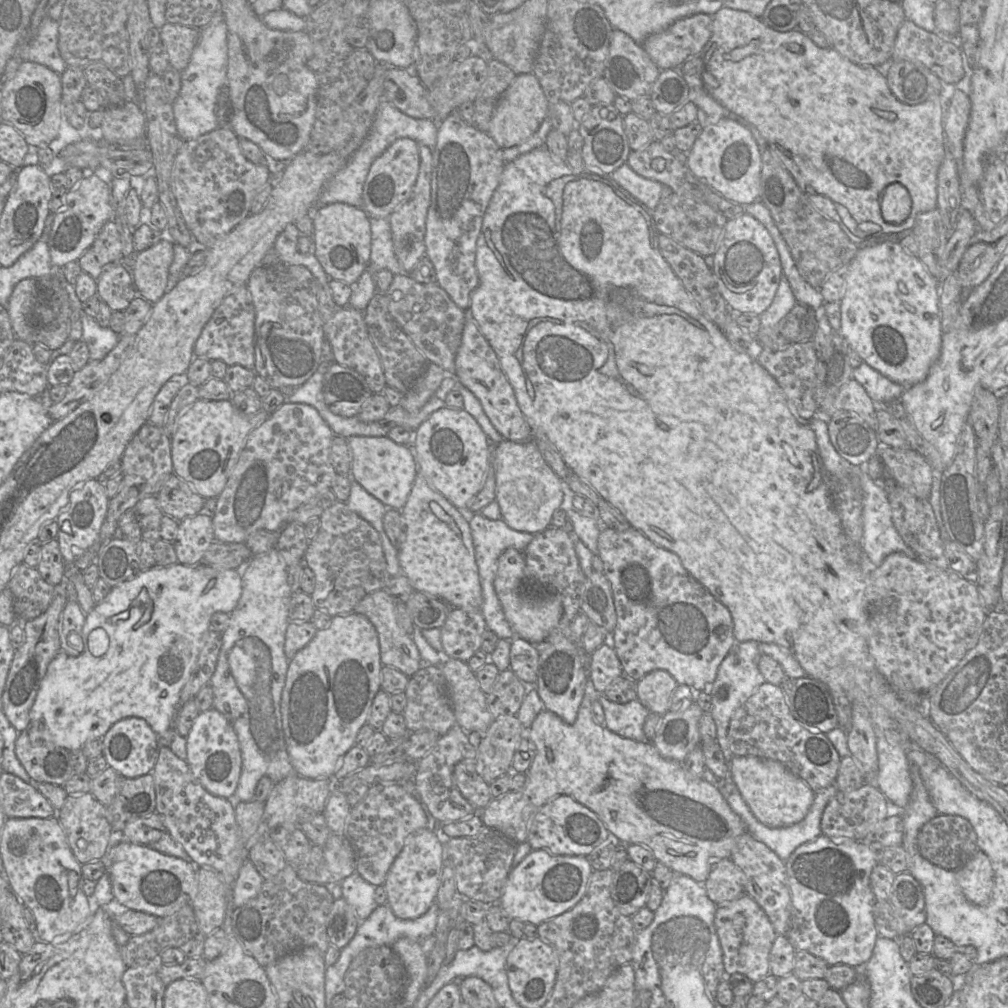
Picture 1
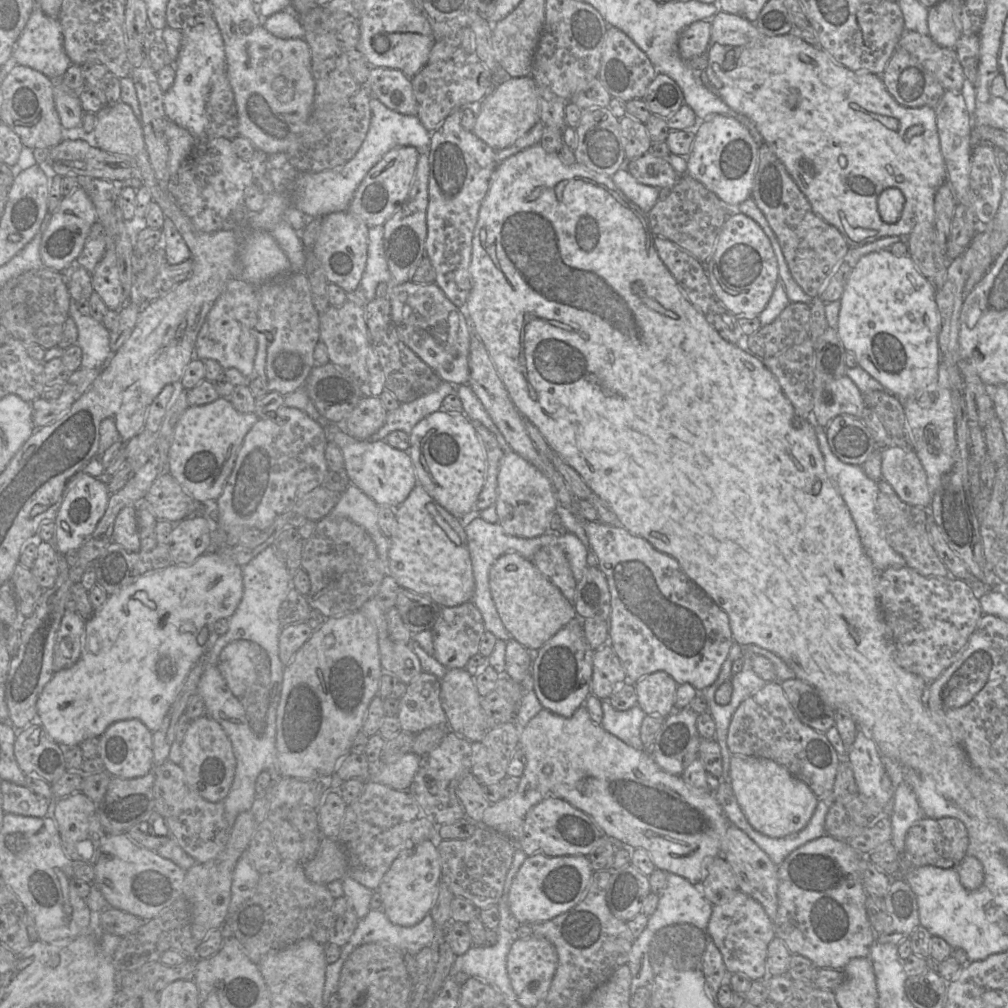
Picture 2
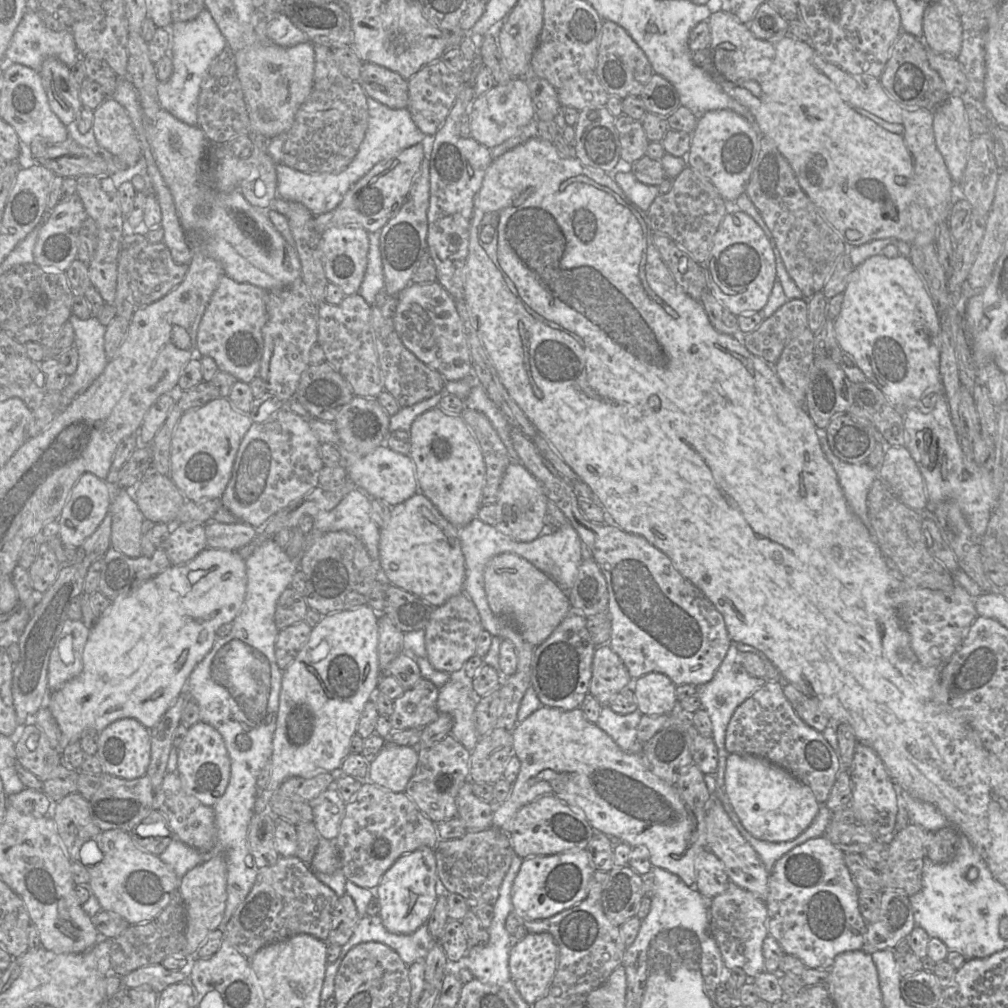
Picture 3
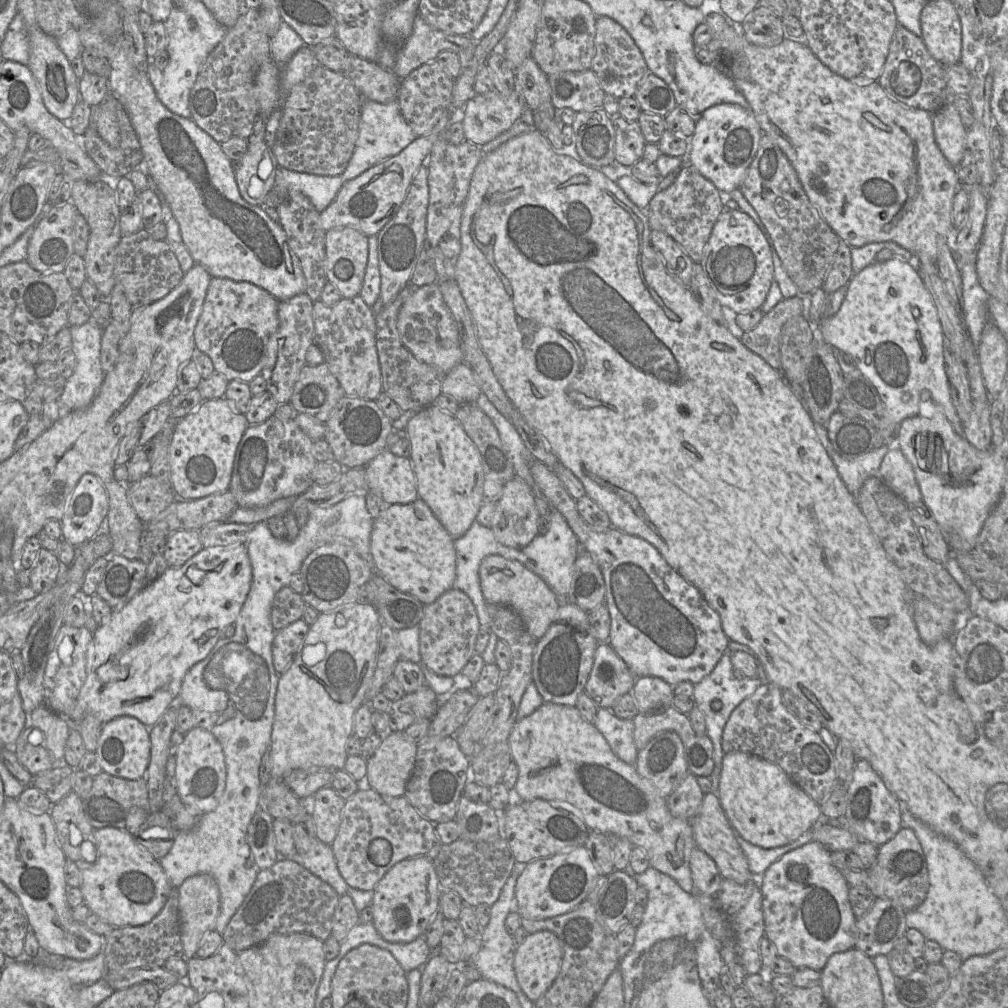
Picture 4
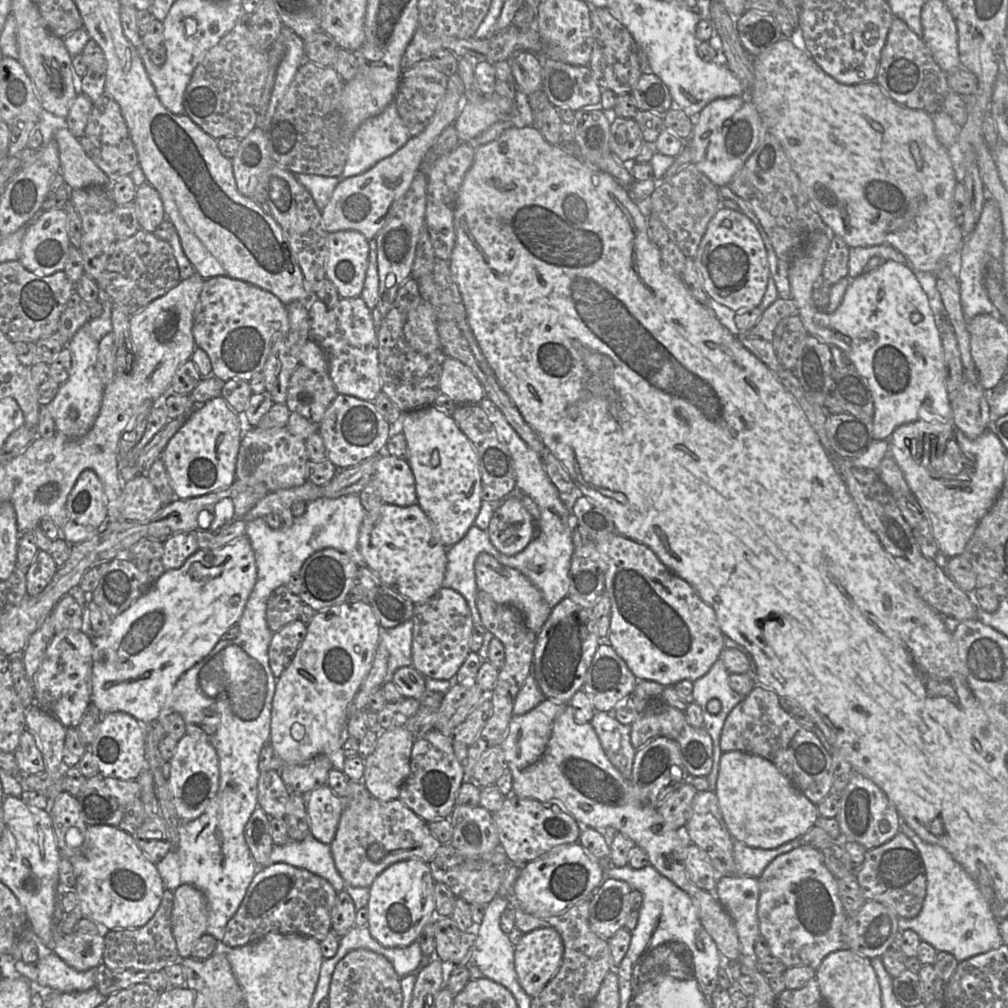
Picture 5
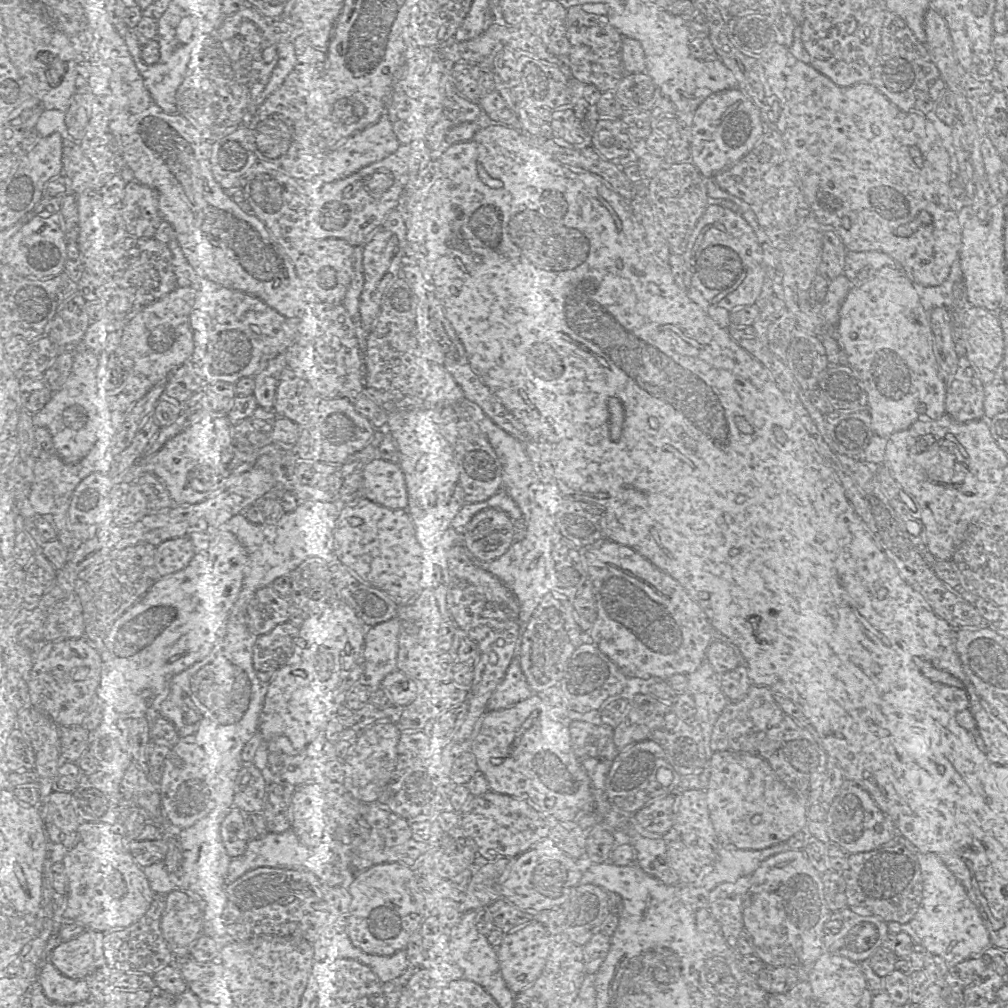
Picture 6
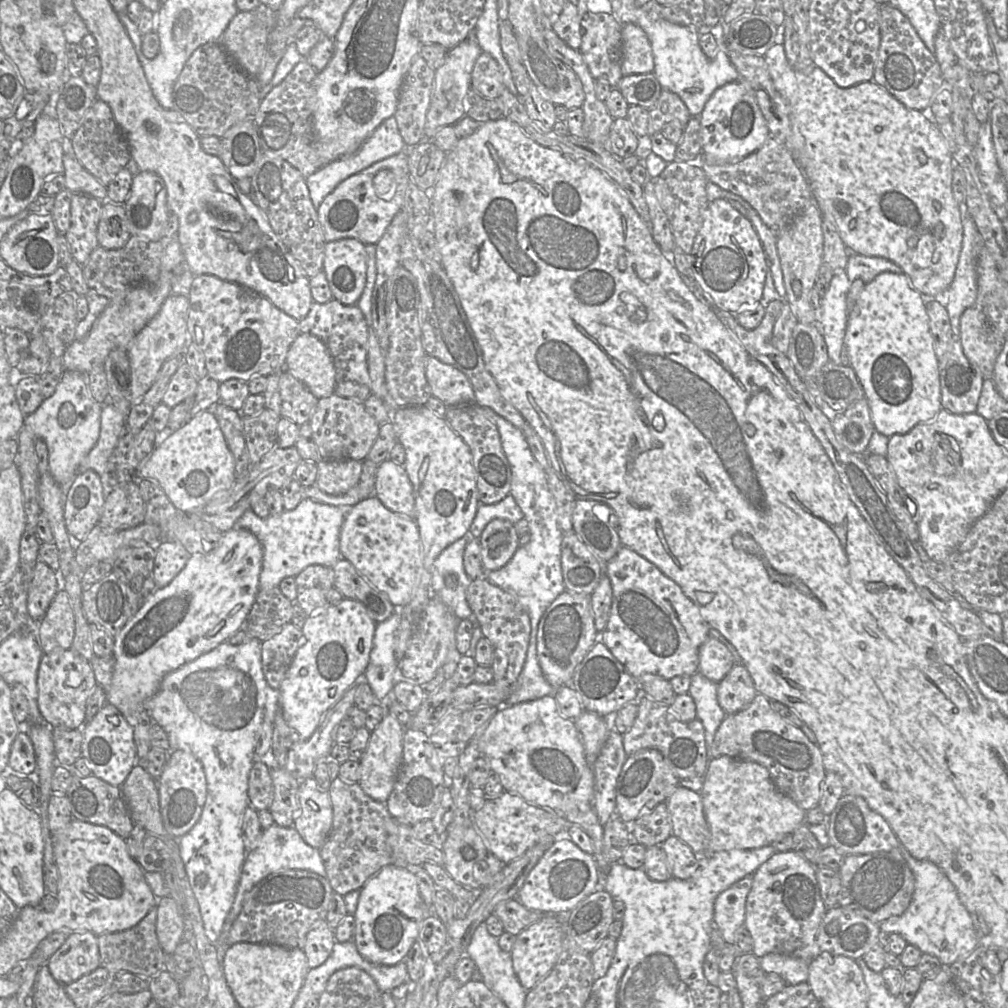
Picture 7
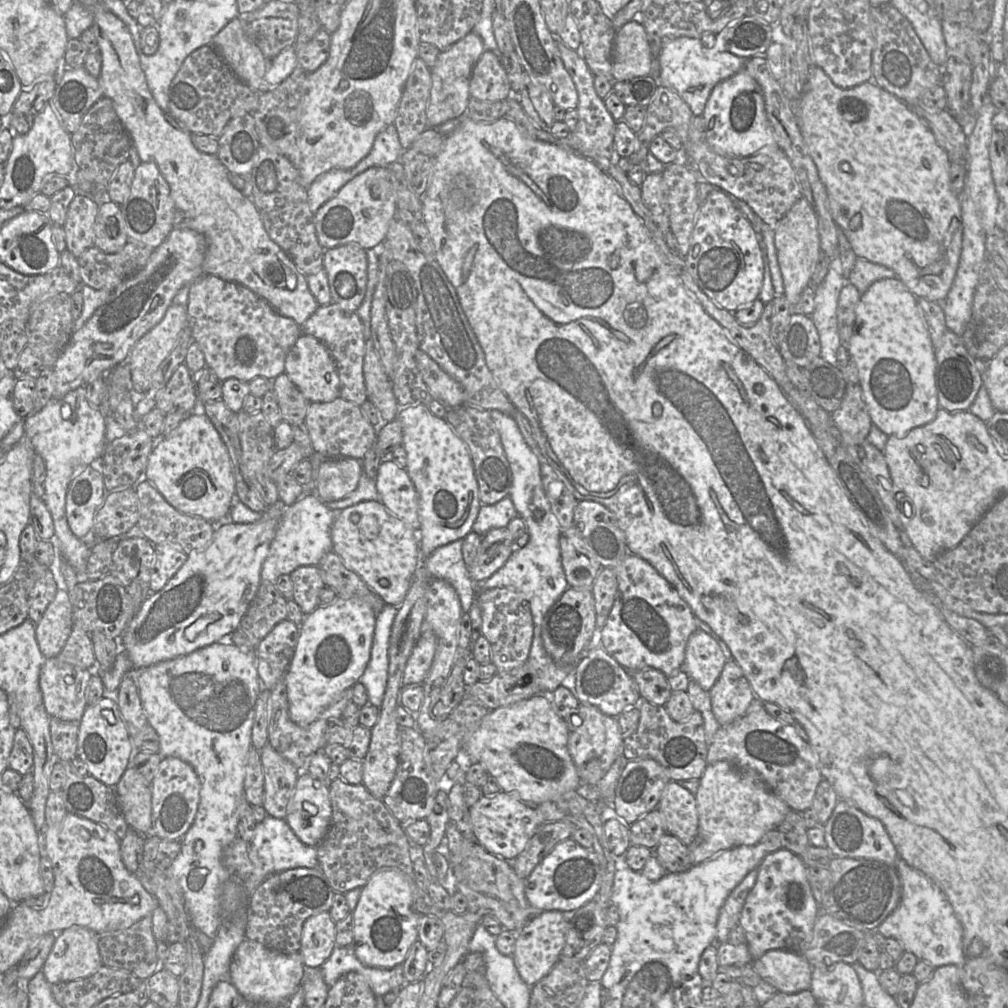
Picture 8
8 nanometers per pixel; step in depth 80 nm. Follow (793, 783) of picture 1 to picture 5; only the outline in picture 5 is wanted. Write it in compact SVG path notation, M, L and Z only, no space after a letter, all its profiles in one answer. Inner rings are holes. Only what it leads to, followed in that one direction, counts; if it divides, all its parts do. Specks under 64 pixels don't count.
M741 751L723 752L715 794L734 840L749 847L774 849L808 832L819 817L813 804L768 759Z

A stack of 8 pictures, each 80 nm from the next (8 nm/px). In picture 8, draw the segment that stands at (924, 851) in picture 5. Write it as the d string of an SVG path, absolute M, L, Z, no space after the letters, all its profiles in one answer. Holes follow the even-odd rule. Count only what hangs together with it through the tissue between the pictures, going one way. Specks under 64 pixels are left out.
M899 855L896 869L902 884L901 899L877 930L885 938L895 938L904 951L913 953L918 960L928 962L934 968L944 965L959 967L965 961L963 930L948 899L926 875L909 866Z

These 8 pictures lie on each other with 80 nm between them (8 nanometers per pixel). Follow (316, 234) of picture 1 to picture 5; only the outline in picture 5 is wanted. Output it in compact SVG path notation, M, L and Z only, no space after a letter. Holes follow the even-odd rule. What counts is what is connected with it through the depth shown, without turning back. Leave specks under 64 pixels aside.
M340 230L328 234L326 278L336 287L341 298L361 295L369 265L369 240L359 231Z

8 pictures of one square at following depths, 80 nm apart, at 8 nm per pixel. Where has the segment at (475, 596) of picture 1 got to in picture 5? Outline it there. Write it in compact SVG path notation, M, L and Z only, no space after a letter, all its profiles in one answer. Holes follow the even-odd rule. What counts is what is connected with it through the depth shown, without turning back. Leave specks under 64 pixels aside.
M383 503L378 509L367 512L359 530L358 546L366 566L414 604L426 602L443 587L448 548L441 543L436 527L418 504L400 507Z

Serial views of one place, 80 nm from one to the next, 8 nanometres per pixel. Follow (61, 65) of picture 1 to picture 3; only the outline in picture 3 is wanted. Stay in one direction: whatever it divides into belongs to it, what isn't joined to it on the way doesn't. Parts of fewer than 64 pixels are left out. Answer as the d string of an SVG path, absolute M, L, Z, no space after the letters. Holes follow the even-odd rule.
M26 11L12 36L4 59L28 66L38 72L43 62L49 57L55 57L68 68L71 68L80 59L80 55L71 29L63 31L50 30L45 26L37 12Z

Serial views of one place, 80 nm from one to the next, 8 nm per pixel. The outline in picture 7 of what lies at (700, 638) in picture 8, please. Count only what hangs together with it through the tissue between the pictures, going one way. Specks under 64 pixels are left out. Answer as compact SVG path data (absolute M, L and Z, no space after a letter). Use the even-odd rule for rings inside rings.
M709 636L699 649L698 672L719 683L734 666L735 660L726 645Z

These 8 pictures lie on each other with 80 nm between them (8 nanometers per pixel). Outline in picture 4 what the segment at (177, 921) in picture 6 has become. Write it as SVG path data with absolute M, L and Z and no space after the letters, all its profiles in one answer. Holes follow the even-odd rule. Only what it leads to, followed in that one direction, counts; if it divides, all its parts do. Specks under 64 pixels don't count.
M209 874L186 878L178 891L183 956L188 960L196 956L205 935L215 930L220 892L215 879Z

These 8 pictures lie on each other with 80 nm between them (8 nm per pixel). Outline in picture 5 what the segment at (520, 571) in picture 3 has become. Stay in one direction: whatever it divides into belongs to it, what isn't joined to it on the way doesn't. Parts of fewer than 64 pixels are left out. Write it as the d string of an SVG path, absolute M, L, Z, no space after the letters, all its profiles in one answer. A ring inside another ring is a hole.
M481 552L477 556L474 570L478 590L490 594L497 603L507 604L517 608L521 612L526 626L534 633L539 633L549 617L552 608L545 601L541 592L525 575L514 568L502 565L486 552Z

